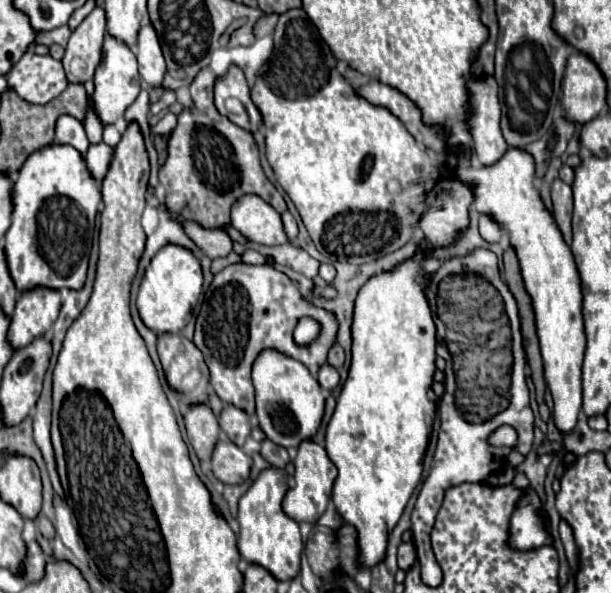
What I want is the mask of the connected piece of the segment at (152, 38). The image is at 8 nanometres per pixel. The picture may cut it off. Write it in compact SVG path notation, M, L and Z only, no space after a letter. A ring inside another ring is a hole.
M146 25L140 29L138 45L136 45L136 59L138 59L140 77L144 79L144 83L150 89L158 89L166 73L166 61L162 55L160 43L156 39L156 31L152 31L152 25Z

